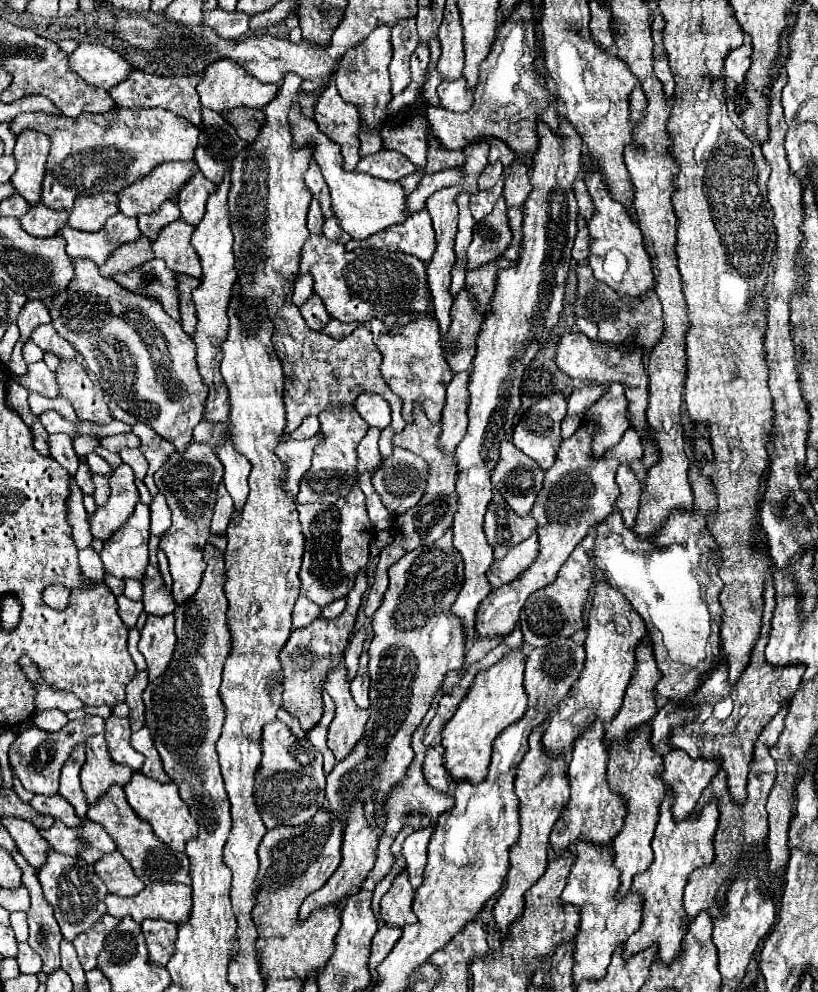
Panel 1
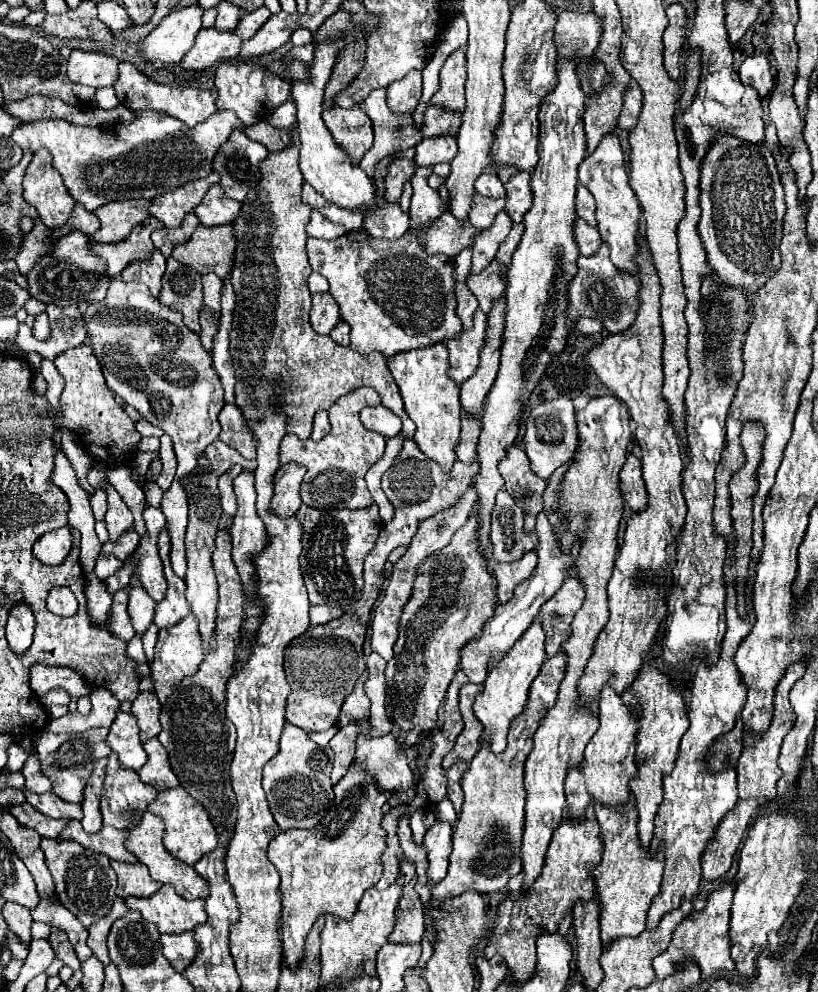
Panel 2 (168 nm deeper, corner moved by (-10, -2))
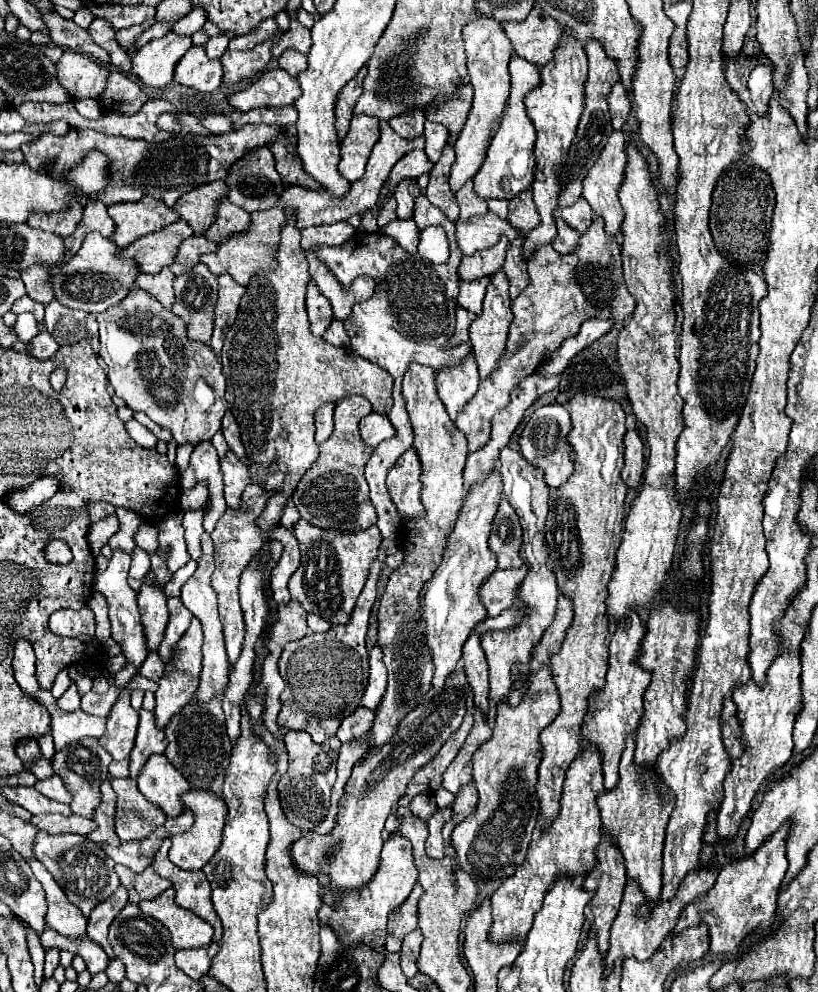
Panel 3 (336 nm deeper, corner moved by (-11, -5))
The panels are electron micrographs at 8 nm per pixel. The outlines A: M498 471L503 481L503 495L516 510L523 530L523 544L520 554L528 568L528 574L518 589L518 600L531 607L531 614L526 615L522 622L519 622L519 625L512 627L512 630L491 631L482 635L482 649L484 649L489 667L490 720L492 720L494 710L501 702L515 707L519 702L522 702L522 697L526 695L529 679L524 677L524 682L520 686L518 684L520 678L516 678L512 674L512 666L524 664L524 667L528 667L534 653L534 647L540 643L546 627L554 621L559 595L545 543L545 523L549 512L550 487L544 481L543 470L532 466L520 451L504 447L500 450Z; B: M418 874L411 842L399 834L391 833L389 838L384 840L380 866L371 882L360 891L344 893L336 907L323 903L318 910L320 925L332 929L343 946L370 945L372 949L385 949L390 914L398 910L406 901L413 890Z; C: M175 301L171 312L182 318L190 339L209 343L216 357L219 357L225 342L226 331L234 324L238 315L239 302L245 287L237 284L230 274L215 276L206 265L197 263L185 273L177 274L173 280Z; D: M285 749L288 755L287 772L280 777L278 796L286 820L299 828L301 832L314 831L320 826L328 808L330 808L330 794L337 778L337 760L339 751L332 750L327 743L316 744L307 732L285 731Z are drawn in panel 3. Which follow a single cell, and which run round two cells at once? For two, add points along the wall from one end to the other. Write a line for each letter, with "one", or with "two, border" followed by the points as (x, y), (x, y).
A: one
B: one
C: two, border (217, 277), (217, 294), (209, 342)
D: one

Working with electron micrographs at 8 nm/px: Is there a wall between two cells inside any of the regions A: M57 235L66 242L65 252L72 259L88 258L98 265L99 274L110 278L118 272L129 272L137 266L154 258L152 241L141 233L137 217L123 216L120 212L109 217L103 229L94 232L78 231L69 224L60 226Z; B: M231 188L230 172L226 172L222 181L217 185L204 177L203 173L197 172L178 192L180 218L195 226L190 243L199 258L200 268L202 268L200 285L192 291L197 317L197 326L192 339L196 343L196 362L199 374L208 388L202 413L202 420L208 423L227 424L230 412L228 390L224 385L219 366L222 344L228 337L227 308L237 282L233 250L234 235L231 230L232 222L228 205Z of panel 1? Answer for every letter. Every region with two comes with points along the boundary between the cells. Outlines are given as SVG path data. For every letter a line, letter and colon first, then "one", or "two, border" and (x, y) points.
A: two, border (141, 233), (134, 240), (123, 242), (98, 266)
B: two, border (216, 185), (206, 198), (204, 214), (196, 226)

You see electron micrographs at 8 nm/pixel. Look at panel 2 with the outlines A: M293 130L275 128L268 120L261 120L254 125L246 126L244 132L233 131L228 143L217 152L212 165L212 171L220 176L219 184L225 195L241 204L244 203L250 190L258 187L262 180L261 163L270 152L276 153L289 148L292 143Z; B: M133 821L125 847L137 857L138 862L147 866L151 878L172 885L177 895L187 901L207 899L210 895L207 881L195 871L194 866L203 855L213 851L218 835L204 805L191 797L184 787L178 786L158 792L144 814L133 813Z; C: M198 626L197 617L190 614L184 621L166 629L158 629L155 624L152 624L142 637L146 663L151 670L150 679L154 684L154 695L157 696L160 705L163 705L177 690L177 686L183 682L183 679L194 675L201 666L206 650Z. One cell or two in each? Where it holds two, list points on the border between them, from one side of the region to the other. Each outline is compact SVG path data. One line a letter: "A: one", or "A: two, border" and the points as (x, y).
A: two, border (243, 133), (251, 139), (261, 142), (270, 151)
B: two, border (147, 810), (155, 814), (163, 824), (163, 847), (175, 859), (181, 860), (193, 867)
C: two, border (160, 629), (157, 633), (150, 665)

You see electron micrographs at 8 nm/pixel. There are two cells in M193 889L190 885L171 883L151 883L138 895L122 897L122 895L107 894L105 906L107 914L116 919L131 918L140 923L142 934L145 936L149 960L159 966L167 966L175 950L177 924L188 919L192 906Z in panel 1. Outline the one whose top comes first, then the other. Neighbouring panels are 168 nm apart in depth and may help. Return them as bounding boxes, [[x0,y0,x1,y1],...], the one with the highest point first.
[[105,883,193,923],[140,919,177,966]]

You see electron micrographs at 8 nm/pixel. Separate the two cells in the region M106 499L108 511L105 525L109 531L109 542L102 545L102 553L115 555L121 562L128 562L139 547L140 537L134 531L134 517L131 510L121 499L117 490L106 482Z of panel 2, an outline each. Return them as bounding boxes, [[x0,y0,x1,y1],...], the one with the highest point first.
[[105,482,134,542],[102,531,140,562]]

